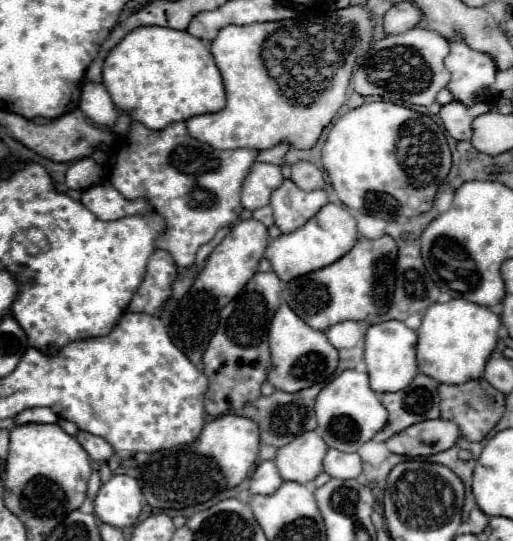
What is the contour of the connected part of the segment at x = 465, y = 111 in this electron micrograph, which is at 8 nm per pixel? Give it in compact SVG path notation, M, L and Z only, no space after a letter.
M449 103L441 109L441 121L447 129L447 133L457 139L457 141L469 141L473 135L471 123L475 117L483 115L489 111L487 103L477 103L477 105L463 105L463 103Z

